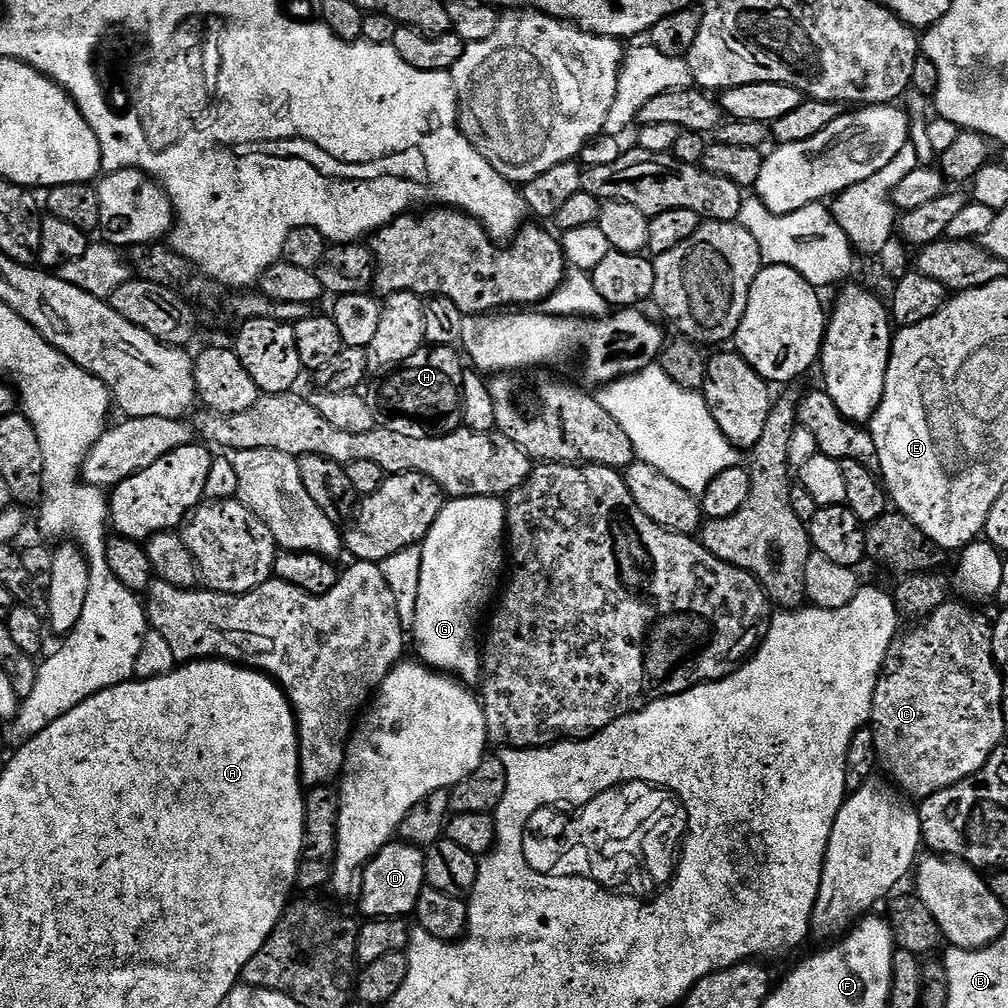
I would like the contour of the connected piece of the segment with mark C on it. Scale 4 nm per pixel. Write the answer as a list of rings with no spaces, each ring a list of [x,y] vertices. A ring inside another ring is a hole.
[[[953,602],[944,603],[941,608],[934,610],[930,615],[919,621],[908,633],[897,635],[892,641],[890,650],[884,659],[884,665],[880,671],[880,677],[876,683],[874,690],[874,702],[872,703],[872,718],[870,727],[874,734],[874,746],[876,747],[876,759],[881,769],[885,768],[887,779],[901,793],[907,794],[909,797],[923,798],[925,796],[933,796],[938,794],[938,790],[946,790],[950,786],[954,786],[958,782],[962,782],[966,778],[970,778],[978,770],[982,770],[982,766],[986,766],[986,762],[990,758],[990,754],[994,754],[996,748],[1001,747],[1005,743],[1004,740],[1004,684],[1005,677],[1001,676],[1000,669],[996,667],[996,659],[992,653],[992,629],[994,627],[991,619],[987,620],[980,612],[975,612],[975,607],[969,606],[964,602],[956,602],[960,604],[952,604]]]

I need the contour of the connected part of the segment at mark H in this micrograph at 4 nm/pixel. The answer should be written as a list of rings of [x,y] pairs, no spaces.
[[[425,346],[410,354],[406,362],[391,369],[383,377],[385,380],[381,382],[380,389],[376,392],[377,398],[380,399],[379,411],[393,412],[396,416],[417,420],[418,423],[428,427],[425,429],[436,434],[461,427],[460,407],[466,364],[461,353],[459,351],[456,353],[456,350],[452,346]]]

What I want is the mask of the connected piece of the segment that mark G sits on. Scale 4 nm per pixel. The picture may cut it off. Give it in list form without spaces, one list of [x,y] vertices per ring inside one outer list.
[[[457,496],[455,498],[449,499],[447,503],[445,503],[444,509],[441,510],[441,512],[438,514],[438,518],[434,522],[434,526],[430,526],[430,534],[428,535],[427,538],[424,539],[424,543],[422,545],[422,578],[418,582],[418,610],[414,614],[414,626],[410,629],[410,636],[411,636],[411,639],[412,639],[412,636],[414,639],[416,639],[416,652],[418,655],[421,656],[421,657],[420,656],[417,656],[417,657],[419,657],[419,659],[423,661],[423,663],[427,665],[427,667],[441,674],[447,674],[453,678],[459,678],[461,681],[463,681],[465,685],[468,685],[468,686],[475,685],[477,681],[481,679],[481,676],[482,676],[482,644],[481,644],[481,641],[478,639],[478,632],[476,636],[476,623],[478,623],[480,620],[480,611],[482,611],[484,607],[486,607],[485,609],[487,609],[489,605],[493,603],[494,597],[497,595],[497,592],[498,592],[498,585],[501,583],[500,571],[502,571],[503,568],[505,571],[505,568],[506,568],[506,521],[507,521],[507,518],[508,518],[508,509],[506,507],[505,501],[501,499],[501,497],[499,496]]]

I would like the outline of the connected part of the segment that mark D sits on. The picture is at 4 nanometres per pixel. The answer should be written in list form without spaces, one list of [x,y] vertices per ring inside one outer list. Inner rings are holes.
[[[393,842],[382,846],[370,863],[364,865],[358,881],[361,917],[373,920],[395,920],[413,915],[418,898],[426,886],[424,879],[425,849],[414,844]]]

